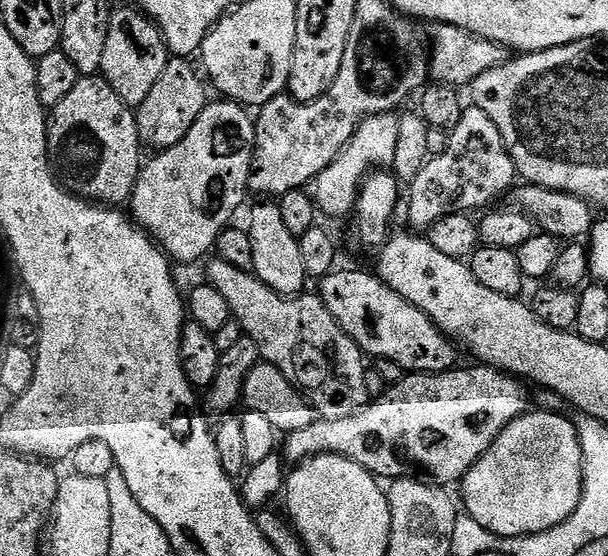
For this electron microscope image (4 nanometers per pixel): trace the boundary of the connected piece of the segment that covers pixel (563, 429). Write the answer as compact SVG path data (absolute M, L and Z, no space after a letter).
M539 410L525 411L524 415L518 417L514 422L510 422L510 426L506 426L502 430L502 434L498 434L494 446L490 446L490 450L486 450L486 454L482 454L482 458L478 458L478 462L474 462L474 466L470 466L470 470L464 476L458 491L464 495L462 508L466 515L474 518L474 522L478 522L478 526L483 526L486 530L490 530L490 534L501 536L507 540L518 538L519 536L540 536L546 530L566 522L566 518L570 518L570 514L574 514L574 510L582 498L582 446L578 438L578 430L575 428L573 421L564 414Z

